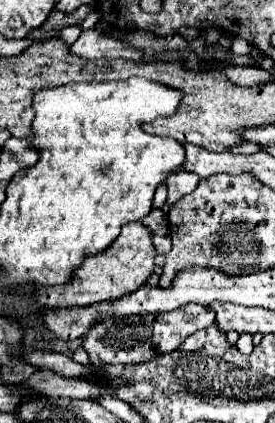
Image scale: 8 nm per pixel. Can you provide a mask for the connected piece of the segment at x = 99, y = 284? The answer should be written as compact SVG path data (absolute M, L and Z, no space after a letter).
M139 221L127 223L121 227L121 233L111 247L101 251L101 255L87 255L83 259L81 267L73 271L69 283L45 287L45 293L35 293L35 299L45 307L85 307L99 301L119 299L147 283L149 275L155 269L155 255L157 253L151 243L151 233L147 231L147 227Z

